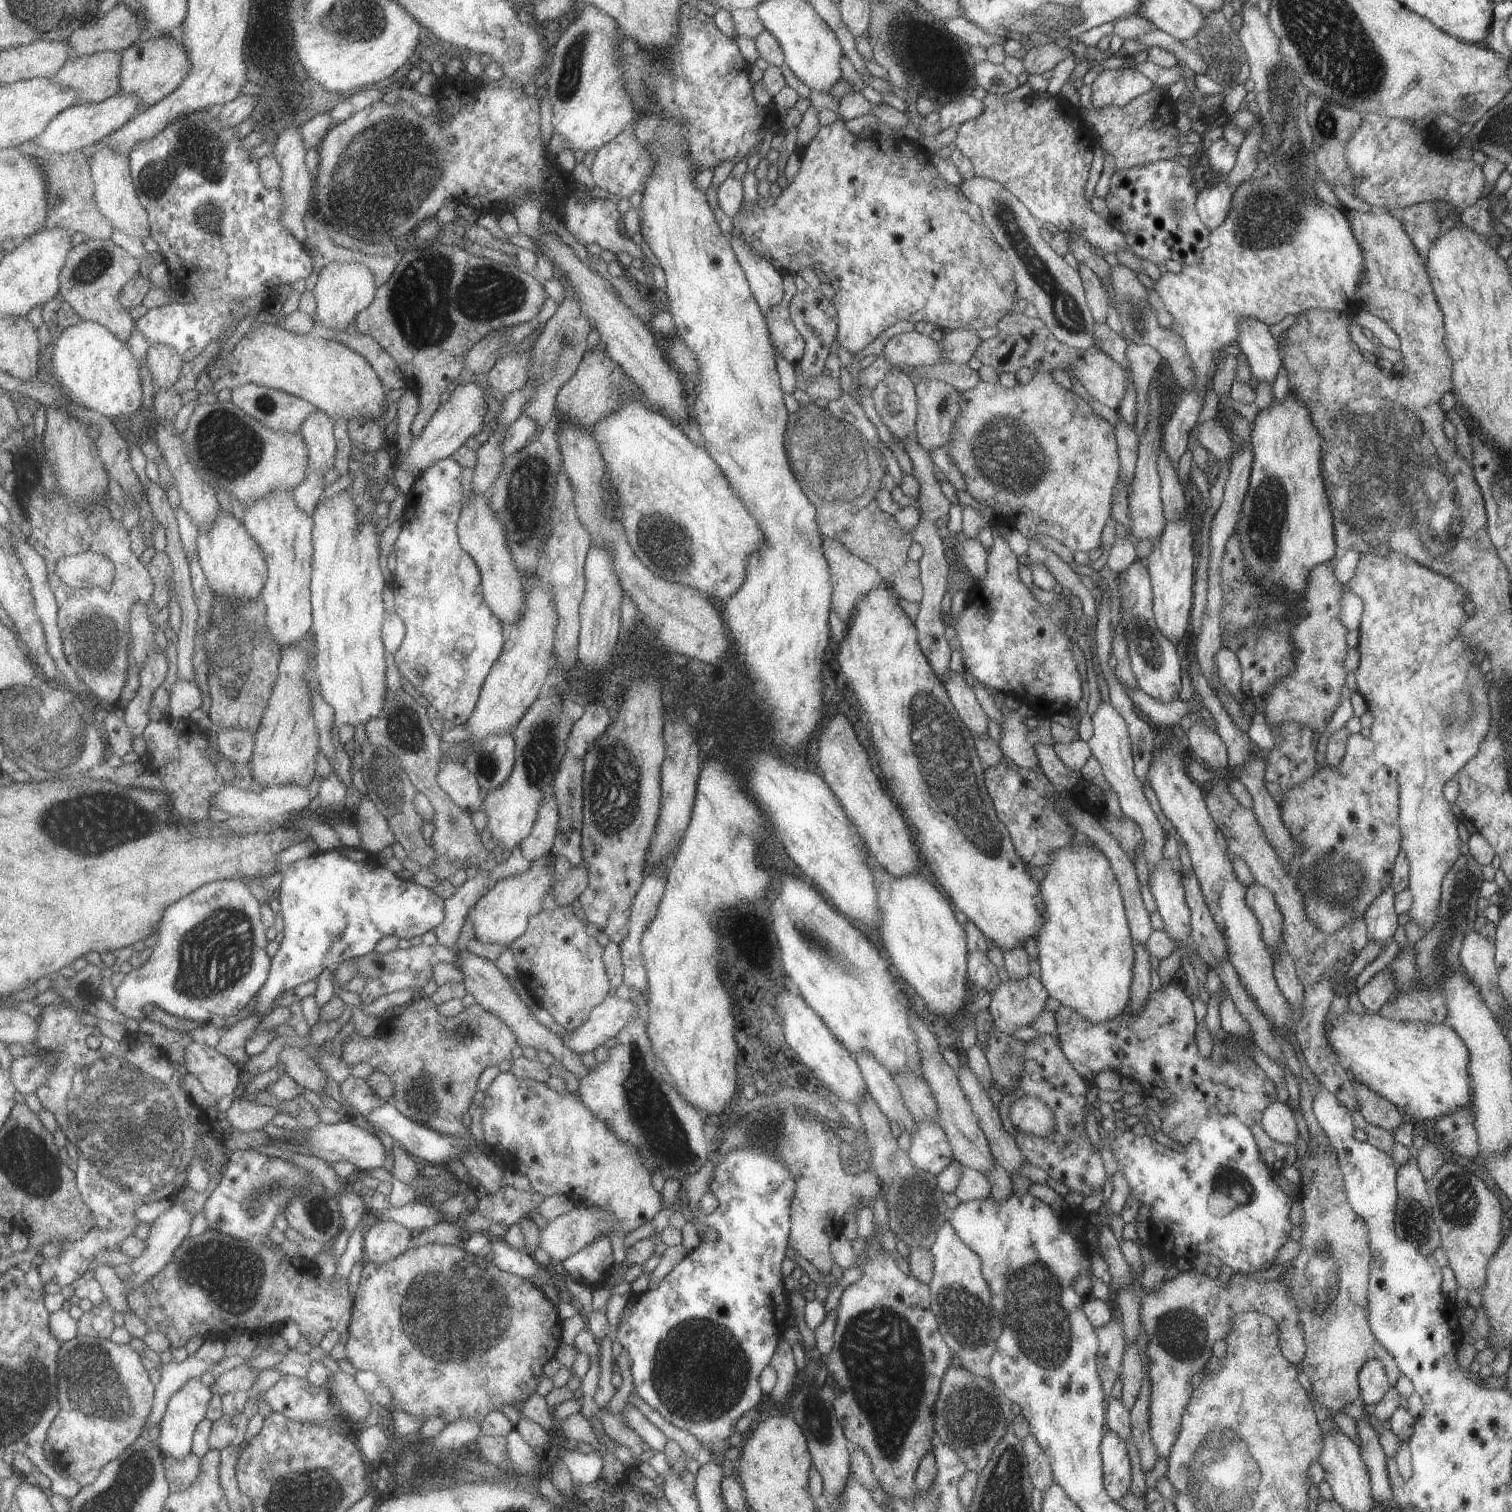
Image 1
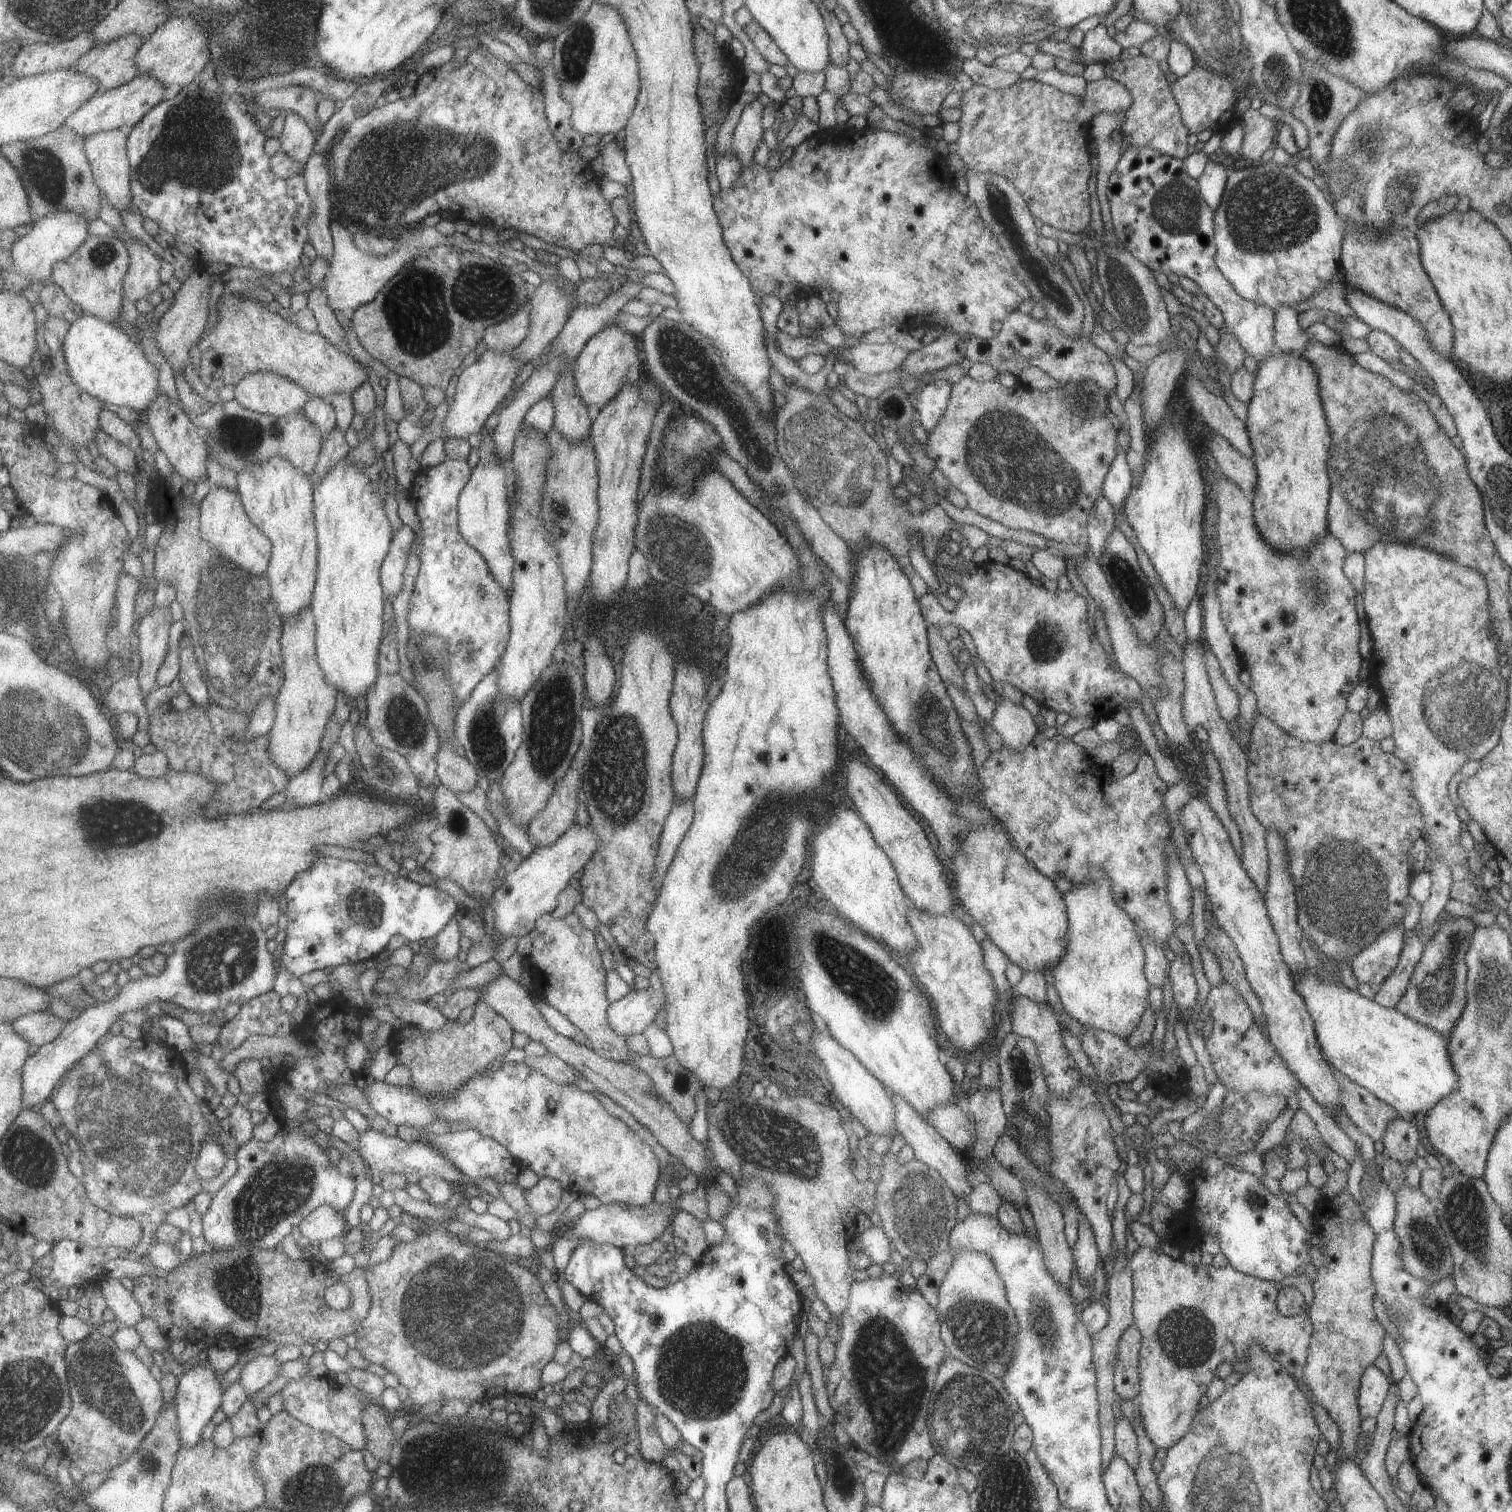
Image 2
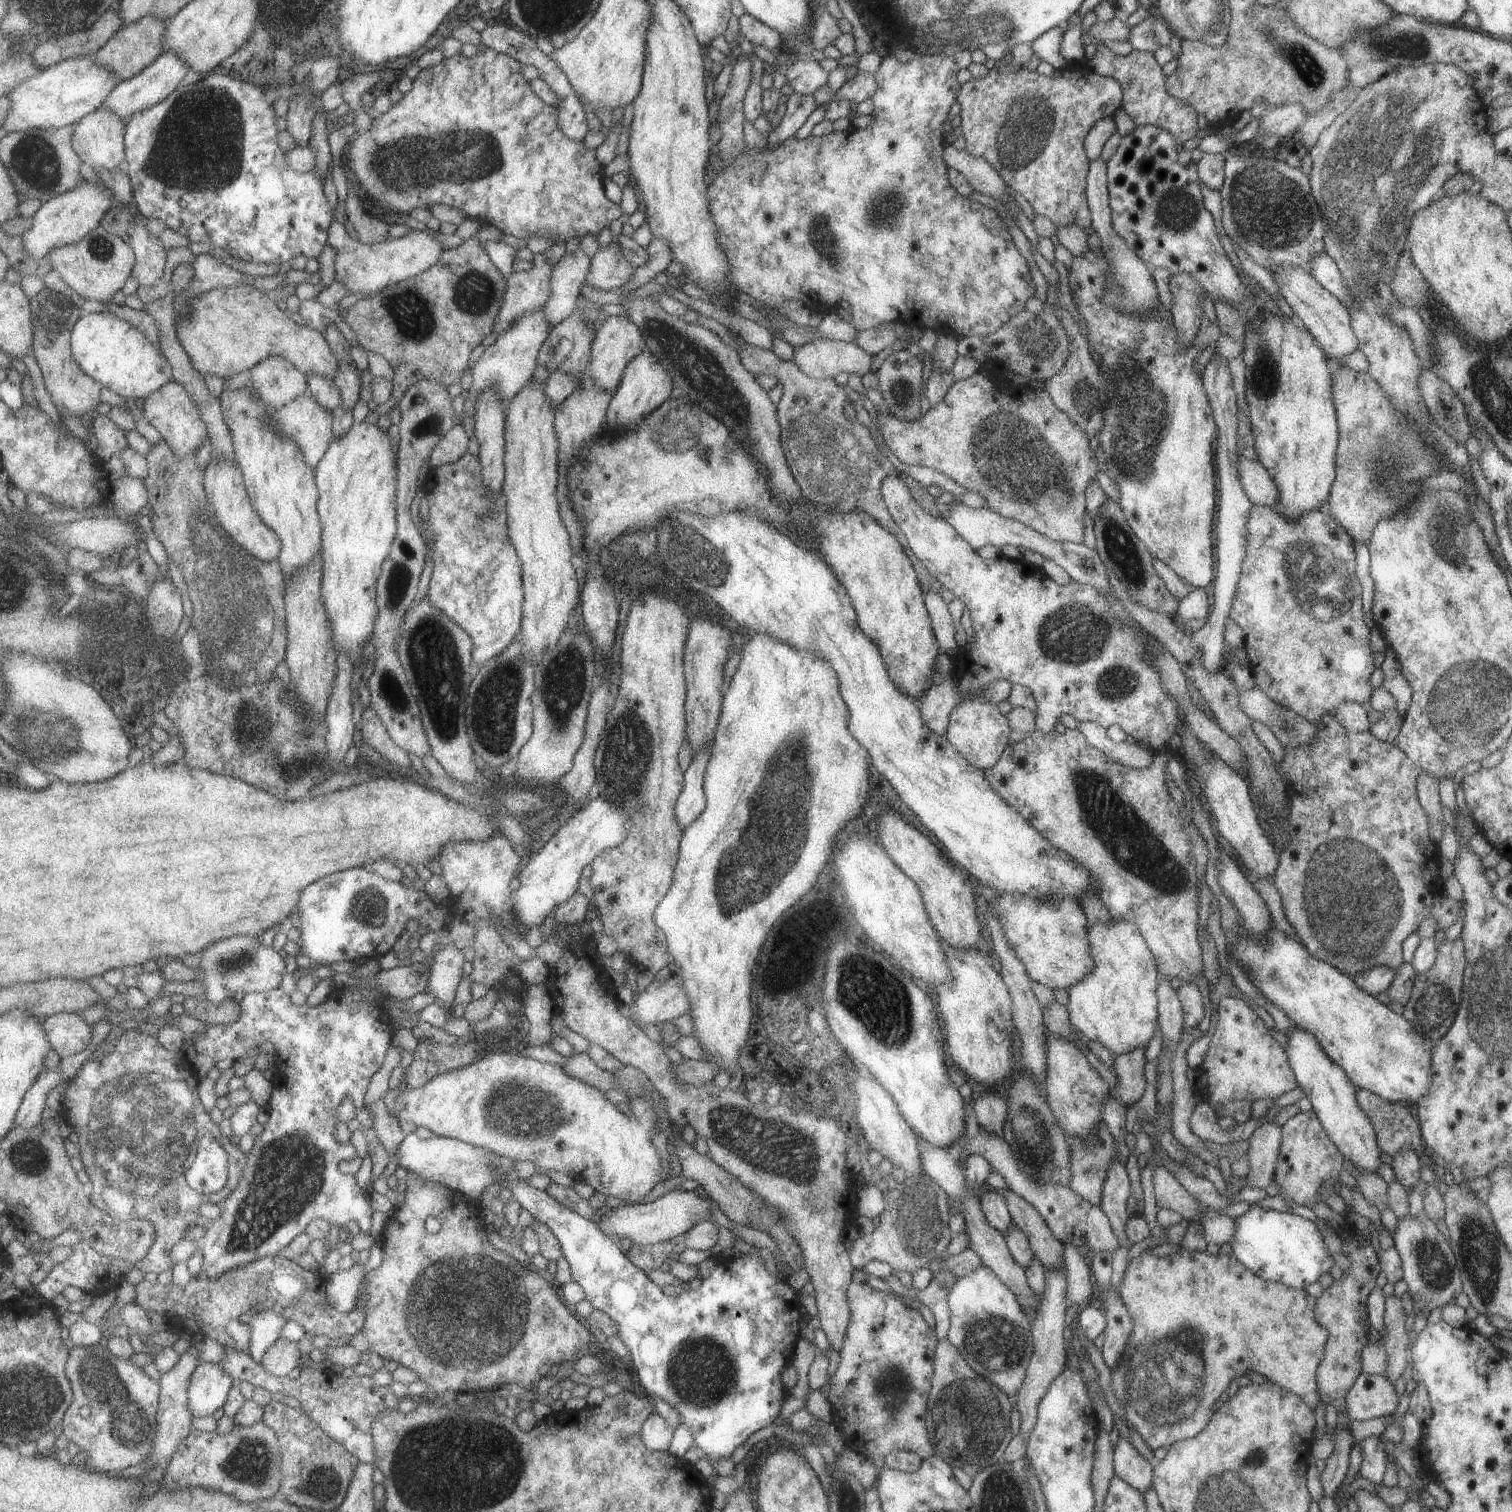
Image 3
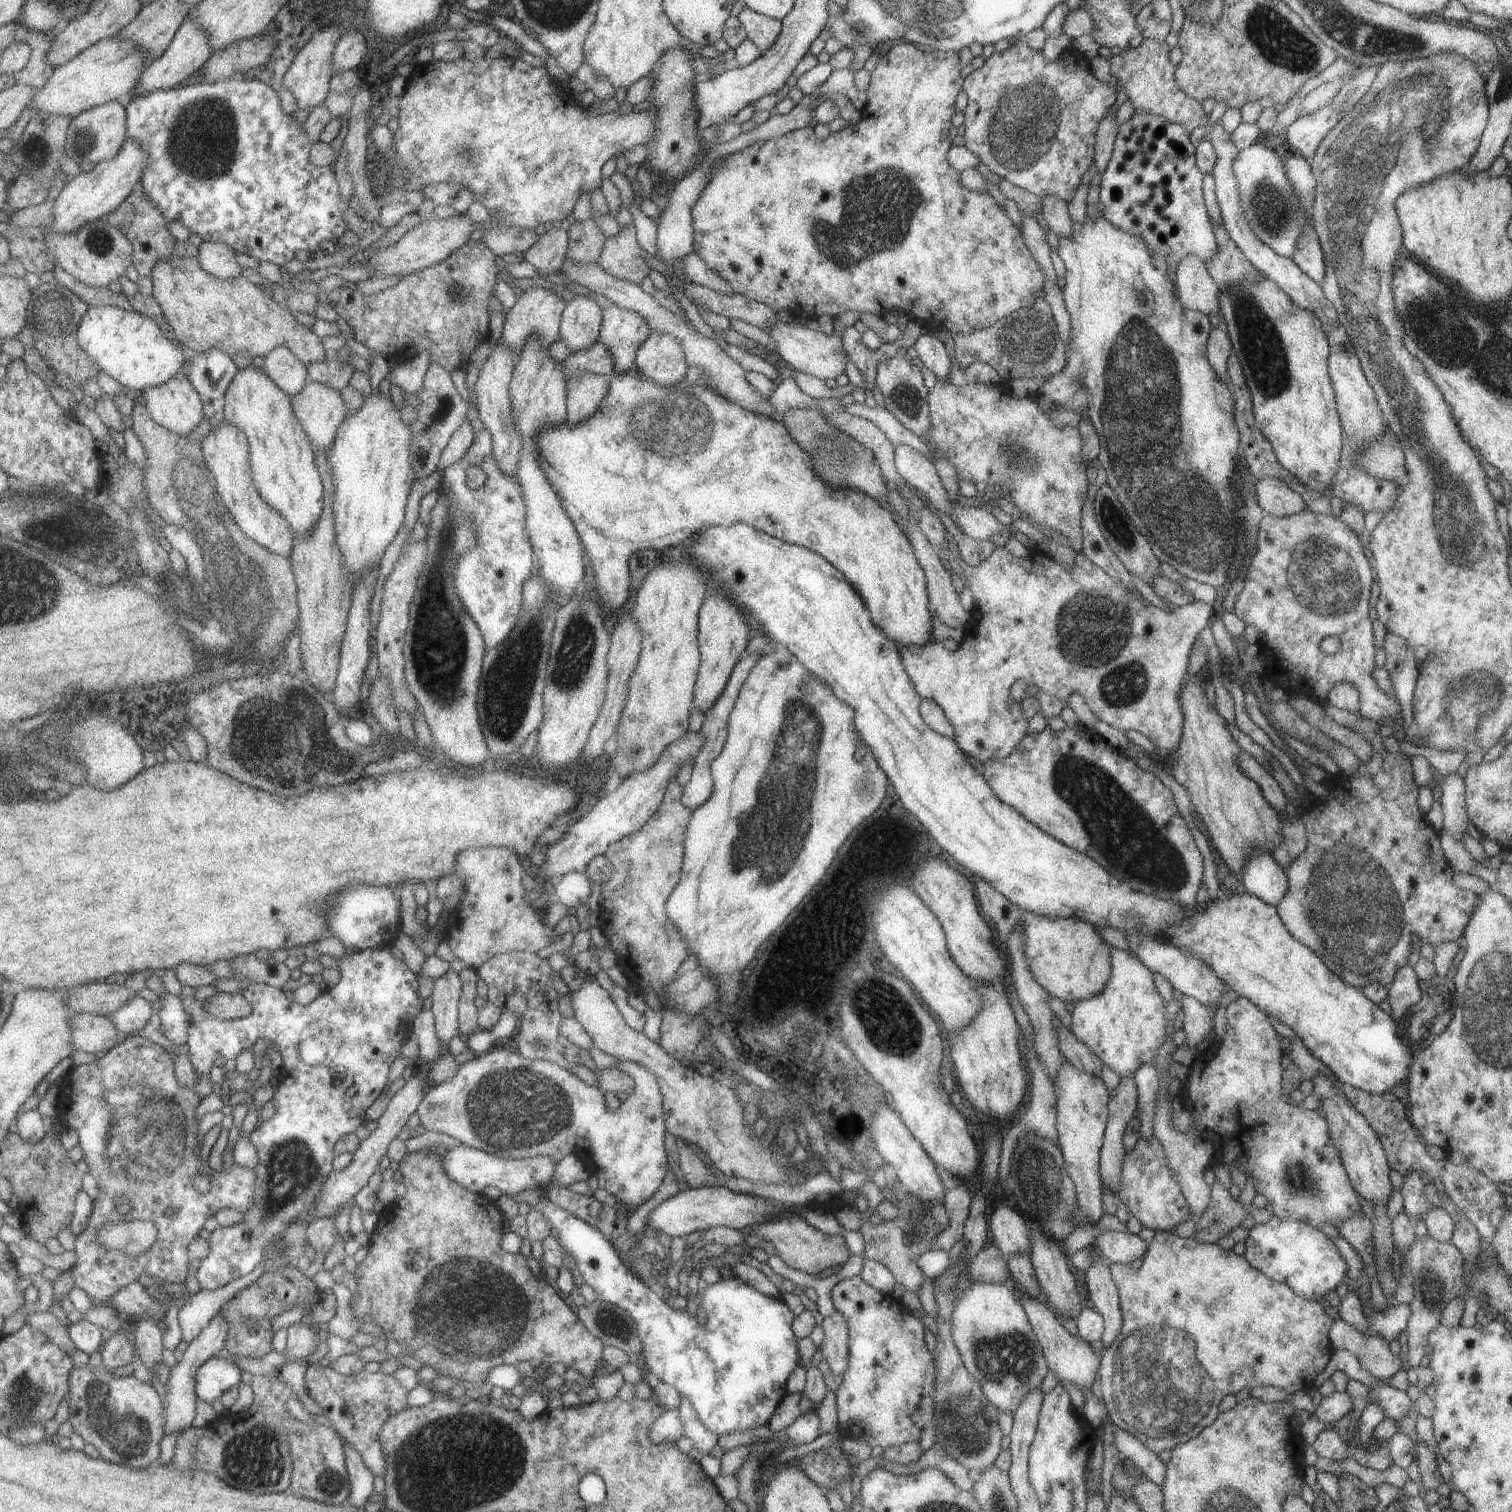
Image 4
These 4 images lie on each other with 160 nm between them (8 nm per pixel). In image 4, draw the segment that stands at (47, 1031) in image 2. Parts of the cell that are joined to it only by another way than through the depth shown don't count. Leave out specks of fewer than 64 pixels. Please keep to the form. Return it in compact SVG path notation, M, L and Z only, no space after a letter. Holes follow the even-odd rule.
M77 1013L72 1018L72 1032L76 1050L95 1055L108 1053L127 1037L108 1015Z

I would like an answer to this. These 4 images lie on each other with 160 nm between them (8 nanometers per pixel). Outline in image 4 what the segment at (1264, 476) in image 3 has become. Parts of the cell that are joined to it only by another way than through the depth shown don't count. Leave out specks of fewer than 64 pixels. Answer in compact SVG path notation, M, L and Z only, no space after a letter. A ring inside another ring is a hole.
M1277 477L1255 481L1254 495L1259 508L1267 515L1288 517L1305 510L1301 496Z

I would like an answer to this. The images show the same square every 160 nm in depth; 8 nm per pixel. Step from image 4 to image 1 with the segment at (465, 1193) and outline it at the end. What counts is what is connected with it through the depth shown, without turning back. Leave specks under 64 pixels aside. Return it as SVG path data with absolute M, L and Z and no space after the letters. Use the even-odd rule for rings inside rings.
M426 1243L414 1244L407 1252L399 1255L388 1263L374 1263L366 1261L355 1294L354 1316L351 1321L349 1340L345 1344L347 1360L357 1370L369 1370L379 1376L379 1381L391 1391L392 1410L401 1410L412 1414L421 1425L429 1416L439 1414L447 1423L457 1419L480 1420L490 1410L499 1409L501 1405L511 1405L517 1401L529 1398L537 1388L537 1383L543 1377L543 1365L554 1357L559 1346L559 1333L561 1332L561 1319L557 1315L556 1306L545 1297L543 1291L528 1278L518 1277L497 1268L493 1259L475 1256L463 1247L453 1247L448 1244Z

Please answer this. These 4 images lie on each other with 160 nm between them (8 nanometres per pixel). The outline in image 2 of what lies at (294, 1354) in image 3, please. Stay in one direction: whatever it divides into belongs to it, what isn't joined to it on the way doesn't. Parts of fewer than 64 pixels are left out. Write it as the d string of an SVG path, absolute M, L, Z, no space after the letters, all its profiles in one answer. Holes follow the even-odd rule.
M258 1355L242 1365L241 1375L237 1382L248 1390L253 1396L254 1392L261 1390L273 1380L278 1379L284 1372L284 1363L272 1355Z

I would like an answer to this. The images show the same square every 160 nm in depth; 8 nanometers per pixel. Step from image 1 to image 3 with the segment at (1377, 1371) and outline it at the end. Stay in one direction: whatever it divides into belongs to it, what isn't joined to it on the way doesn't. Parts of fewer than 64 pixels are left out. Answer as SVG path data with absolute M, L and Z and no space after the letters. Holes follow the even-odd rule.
M1359 1373L1344 1396L1344 1416L1349 1421L1394 1416L1402 1409L1387 1377Z

